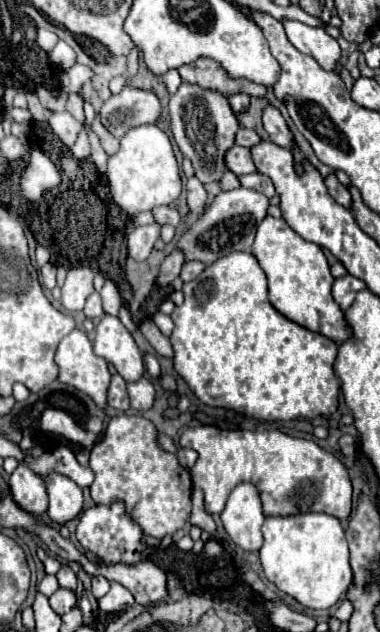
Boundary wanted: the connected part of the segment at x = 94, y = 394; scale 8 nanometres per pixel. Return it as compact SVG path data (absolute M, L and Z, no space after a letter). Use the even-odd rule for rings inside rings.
M72 330L64 336L56 350L56 364L60 366L60 382L66 382L86 392L98 408L106 406L106 390L110 384L108 362L92 352L92 342L86 332Z

